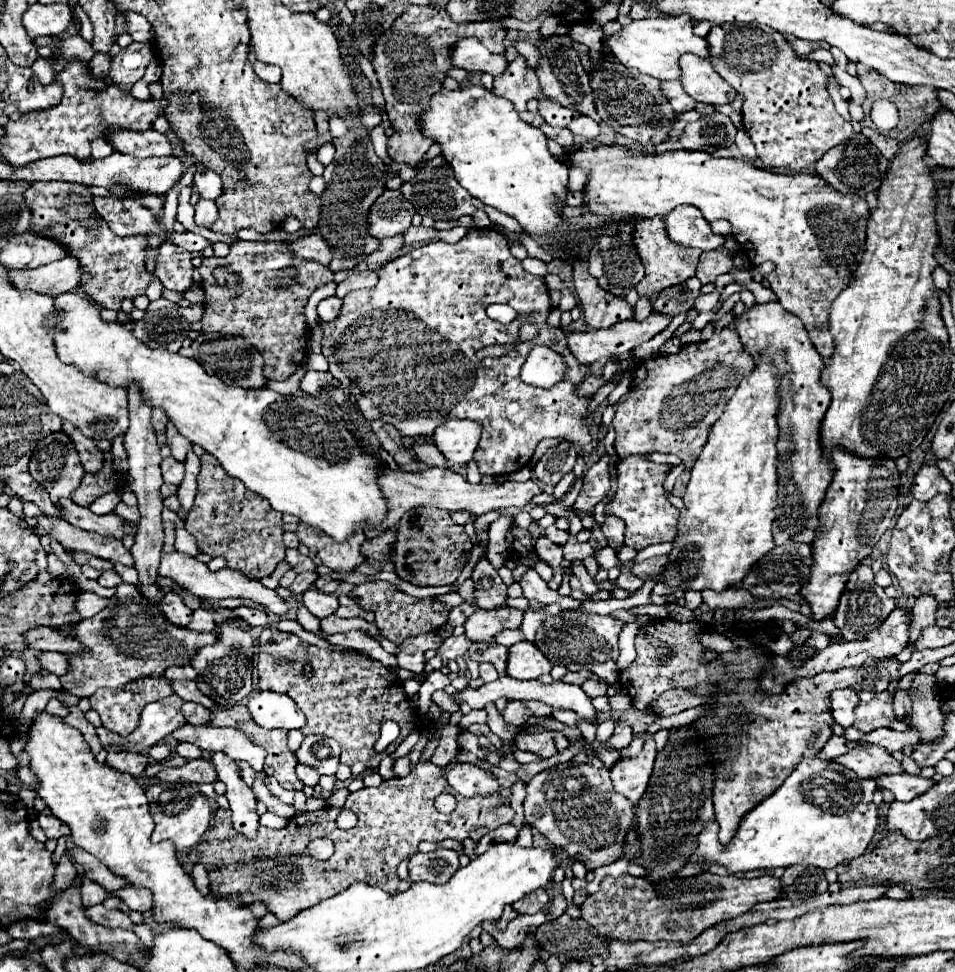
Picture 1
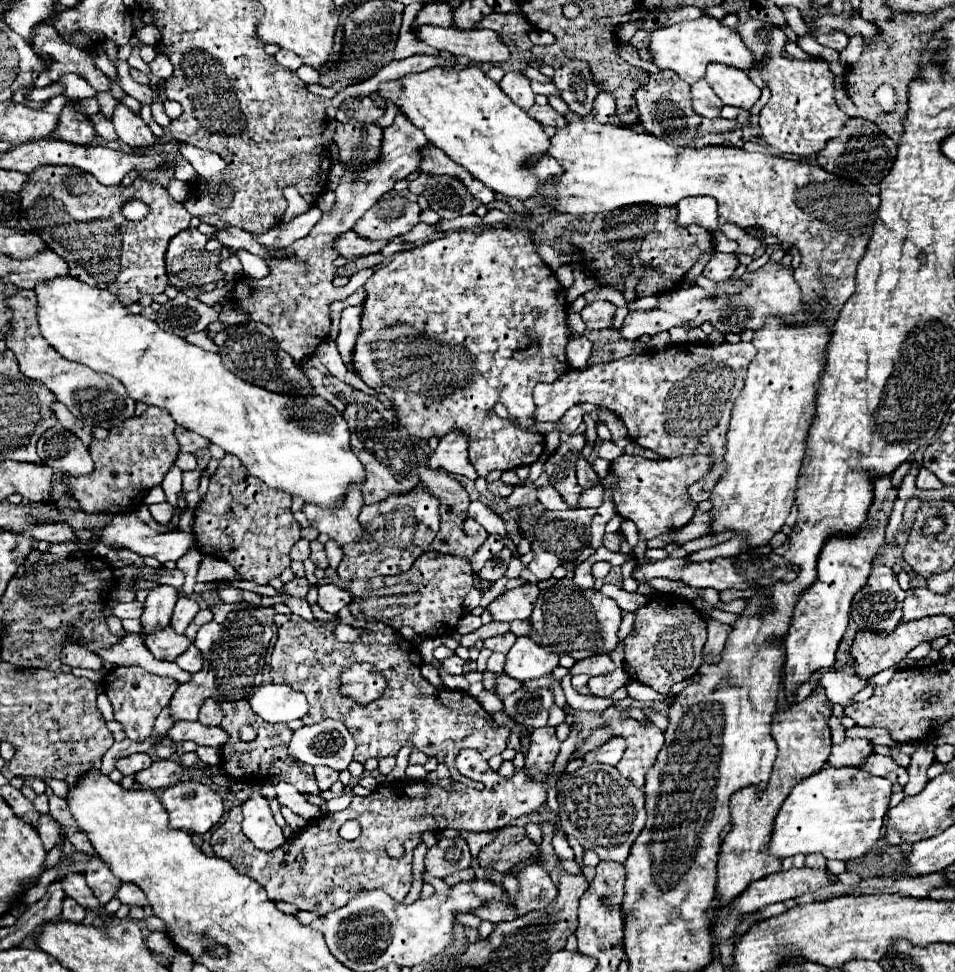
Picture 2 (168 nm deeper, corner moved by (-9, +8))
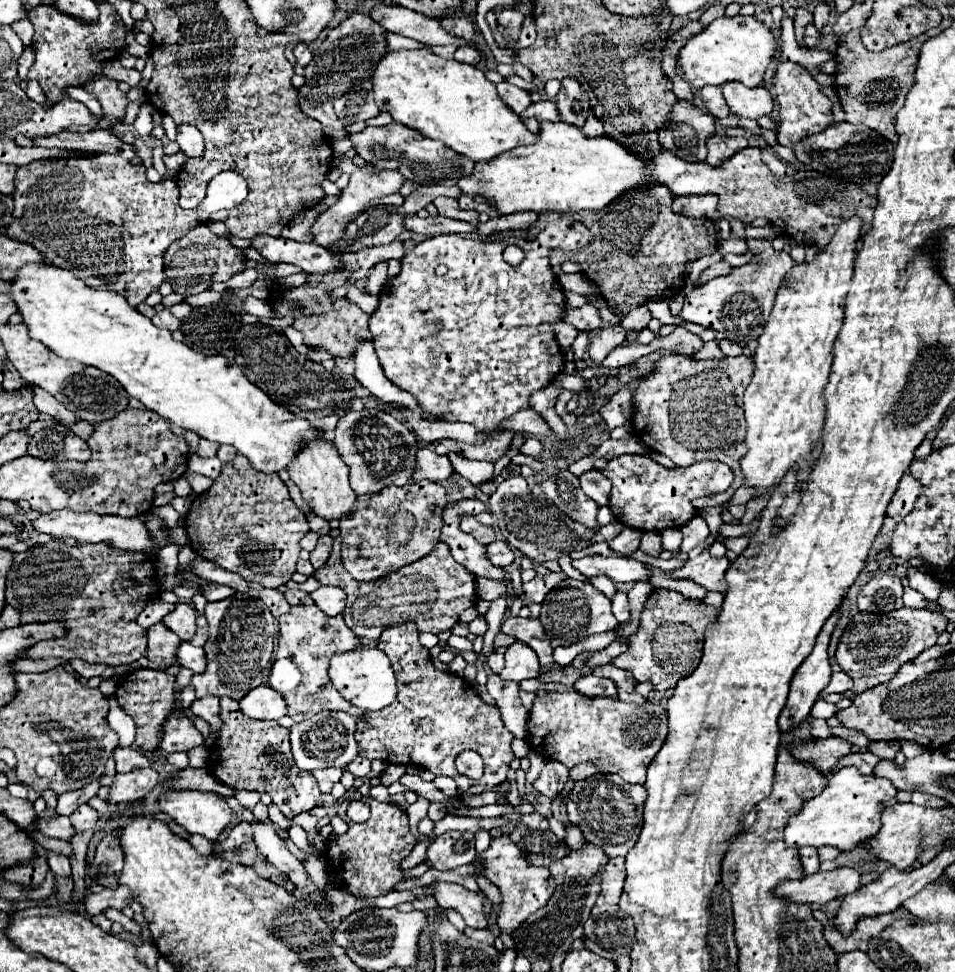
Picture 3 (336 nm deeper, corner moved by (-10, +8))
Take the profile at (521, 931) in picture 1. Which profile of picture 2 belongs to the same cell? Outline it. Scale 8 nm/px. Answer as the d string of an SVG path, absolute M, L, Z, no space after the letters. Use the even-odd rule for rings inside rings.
M489 901L485 907L479 907L475 915L497 925L499 921L513 921L517 917L517 907L503 901Z

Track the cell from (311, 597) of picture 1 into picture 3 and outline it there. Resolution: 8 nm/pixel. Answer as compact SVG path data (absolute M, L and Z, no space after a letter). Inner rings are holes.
M332 585L318 587L316 591L310 593L310 597L330 617L342 613L346 607L346 593L340 587L332 587Z

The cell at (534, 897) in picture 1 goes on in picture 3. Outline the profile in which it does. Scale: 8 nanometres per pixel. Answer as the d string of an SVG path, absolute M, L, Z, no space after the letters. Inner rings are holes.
M508 835L492 839L490 847L482 853L482 857L474 861L474 865L474 875L480 875L480 871L484 869L484 877L500 889L502 901L496 909L496 915L500 931L504 933L512 933L514 929L518 929L534 911L544 907L554 893L554 879L550 871L546 867L532 867L530 863L526 863L526 857L518 849L518 845L508 839Z

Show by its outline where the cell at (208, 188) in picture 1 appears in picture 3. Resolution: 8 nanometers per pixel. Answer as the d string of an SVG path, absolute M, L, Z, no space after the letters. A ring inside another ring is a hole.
M178 125L176 143L188 157L200 157L204 153L204 139L202 133L192 125Z

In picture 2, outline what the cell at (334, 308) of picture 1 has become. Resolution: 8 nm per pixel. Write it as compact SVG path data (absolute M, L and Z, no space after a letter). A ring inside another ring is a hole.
M345 307L341 311L341 331L339 331L339 337L335 339L337 349L349 371L353 371L349 363L351 363L351 349L359 333L359 317L361 317L361 307Z

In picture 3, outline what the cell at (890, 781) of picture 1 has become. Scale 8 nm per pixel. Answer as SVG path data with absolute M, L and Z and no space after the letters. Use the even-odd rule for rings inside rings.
M870 751L850 753L850 755L846 755L846 759L840 759L840 761L838 761L838 767L834 769L834 773L840 771L842 767L856 767L862 775L872 775L876 763L878 763L878 757L872 755Z

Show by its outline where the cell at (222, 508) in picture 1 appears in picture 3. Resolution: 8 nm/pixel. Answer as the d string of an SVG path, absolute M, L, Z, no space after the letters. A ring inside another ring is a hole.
M244 455L224 463L212 487L192 501L184 529L190 547L200 557L242 575L246 581L274 589L290 581L300 559L300 539L310 531L306 515L290 499L280 477L254 471Z

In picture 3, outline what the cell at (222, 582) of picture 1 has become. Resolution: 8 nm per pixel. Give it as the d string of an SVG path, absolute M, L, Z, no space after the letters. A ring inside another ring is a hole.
M60 509L52 511L46 515L38 515L38 519L32 521L32 527L38 533L48 533L52 537L74 537L76 541L88 541L88 543L110 543L116 549L124 551L144 551L148 555L154 555L154 539L148 535L146 525L138 517L116 517L116 515L98 515L92 511L86 513L74 513L70 509Z

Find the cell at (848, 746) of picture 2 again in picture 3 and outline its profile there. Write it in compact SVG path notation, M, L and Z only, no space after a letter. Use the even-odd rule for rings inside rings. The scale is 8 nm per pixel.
M838 737L828 739L814 739L814 743L802 743L802 747L794 747L794 757L804 763L814 763L818 771L830 773L830 769L836 765L836 761L844 755L848 755L852 745Z

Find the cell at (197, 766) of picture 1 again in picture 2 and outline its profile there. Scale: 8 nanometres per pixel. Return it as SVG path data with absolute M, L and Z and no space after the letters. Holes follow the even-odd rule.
M155 761L149 769L139 771L135 779L143 789L165 789L175 785L175 771L179 769L177 761Z

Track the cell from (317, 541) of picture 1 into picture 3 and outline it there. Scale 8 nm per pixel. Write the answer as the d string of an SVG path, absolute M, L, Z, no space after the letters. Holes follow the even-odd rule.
M324 435L310 439L310 443L306 443L302 451L298 451L298 455L294 457L294 463L290 463L288 473L290 473L290 479L300 487L302 497L306 499L308 507L316 515L330 521L330 519L340 519L342 515L348 515L352 511L352 505L357 496L348 485L348 467L340 459L332 441L326 439Z

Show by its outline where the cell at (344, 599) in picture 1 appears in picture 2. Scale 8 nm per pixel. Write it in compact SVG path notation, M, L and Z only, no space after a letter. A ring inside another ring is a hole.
M349 605L337 616L335 622L309 623L297 615L275 615L279 637L271 655L271 679L273 683L287 683L307 695L309 713L303 717L305 725L315 725L317 721L325 719L341 721L357 743L353 757L359 763L365 763L369 757L395 757L403 743L413 741L417 751L423 751L427 757L445 761L455 773L451 777L463 785L467 785L467 777L463 781L453 767L461 749L477 749L483 757L493 757L505 749L509 729L499 727L491 715L483 711L475 697L467 695L465 691L433 687L427 679L421 677L421 655L413 641L407 641L403 635L381 621L357 619ZM341 622L363 625L369 633L353 643L339 643L333 637L333 627ZM359 661L377 667L377 671L381 671L387 681L385 695L367 705L353 703L353 699L345 699L345 695L339 691L341 671Z

